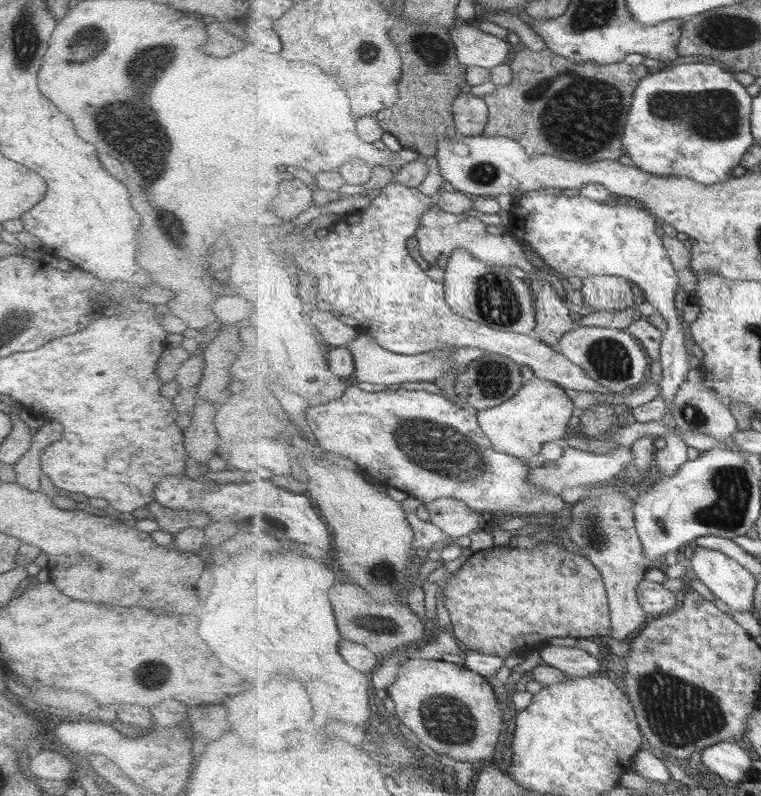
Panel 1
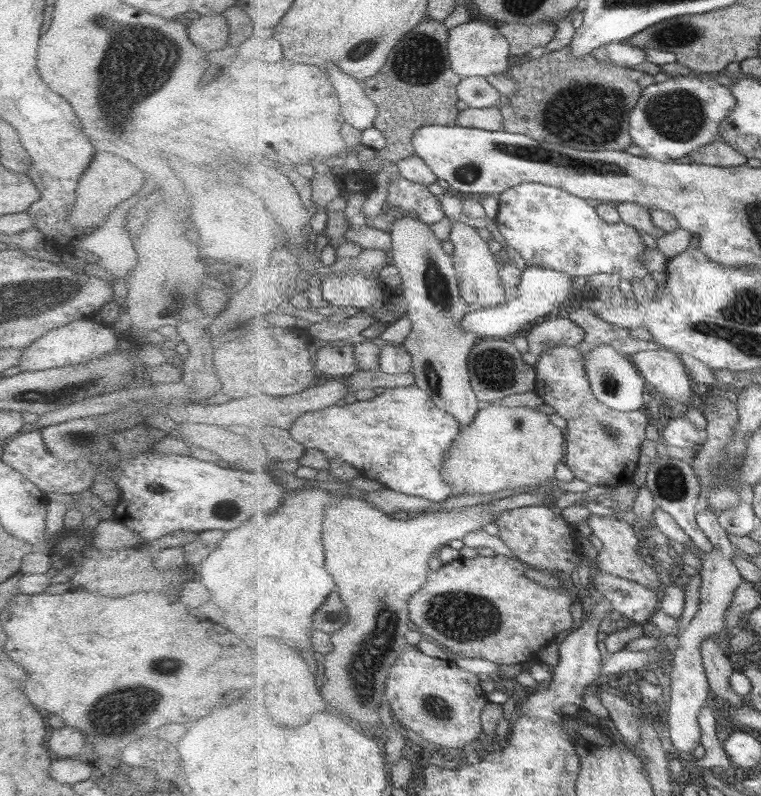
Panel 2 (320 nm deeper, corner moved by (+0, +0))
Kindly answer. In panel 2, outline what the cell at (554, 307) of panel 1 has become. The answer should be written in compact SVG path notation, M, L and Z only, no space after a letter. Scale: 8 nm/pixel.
M550 346L540 356L536 369L536 389L545 403L567 421L566 458L572 474L593 486L612 488L633 482L640 467L642 447L647 440L648 410L613 410L594 395L586 372L585 356L577 347Z

